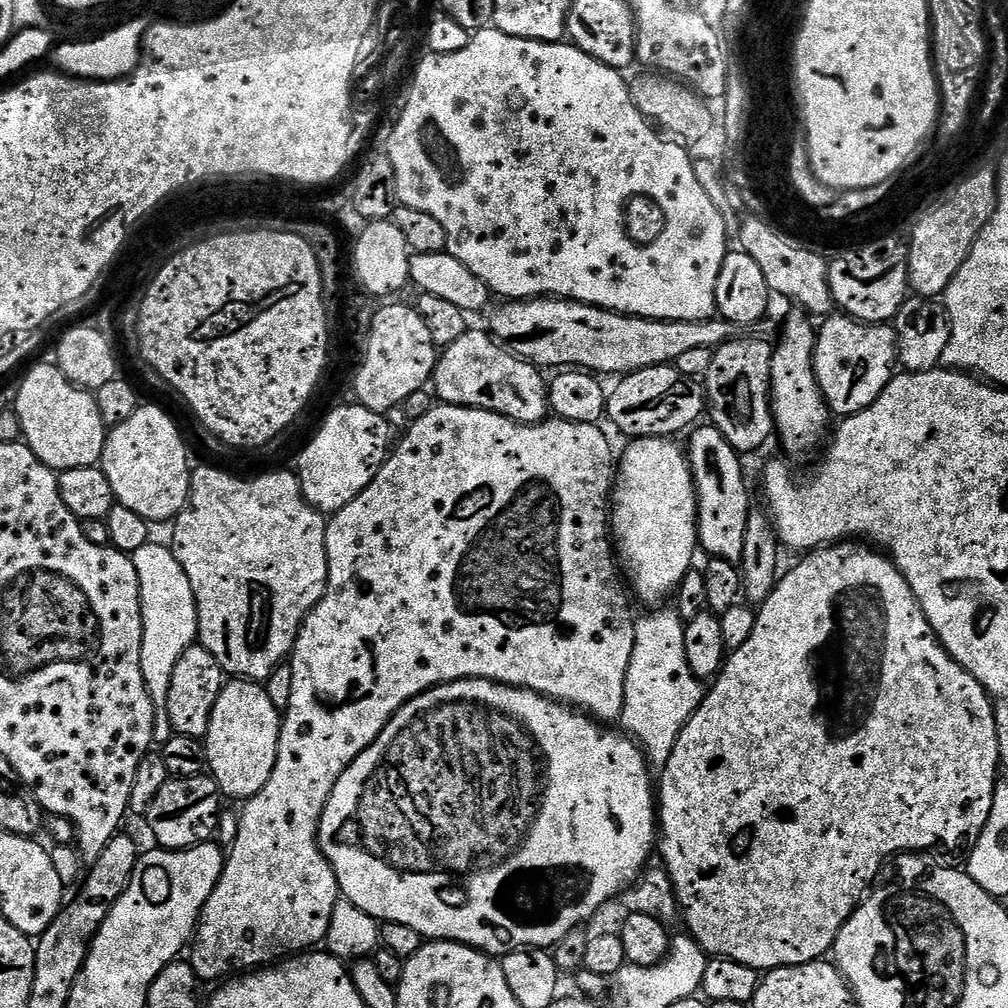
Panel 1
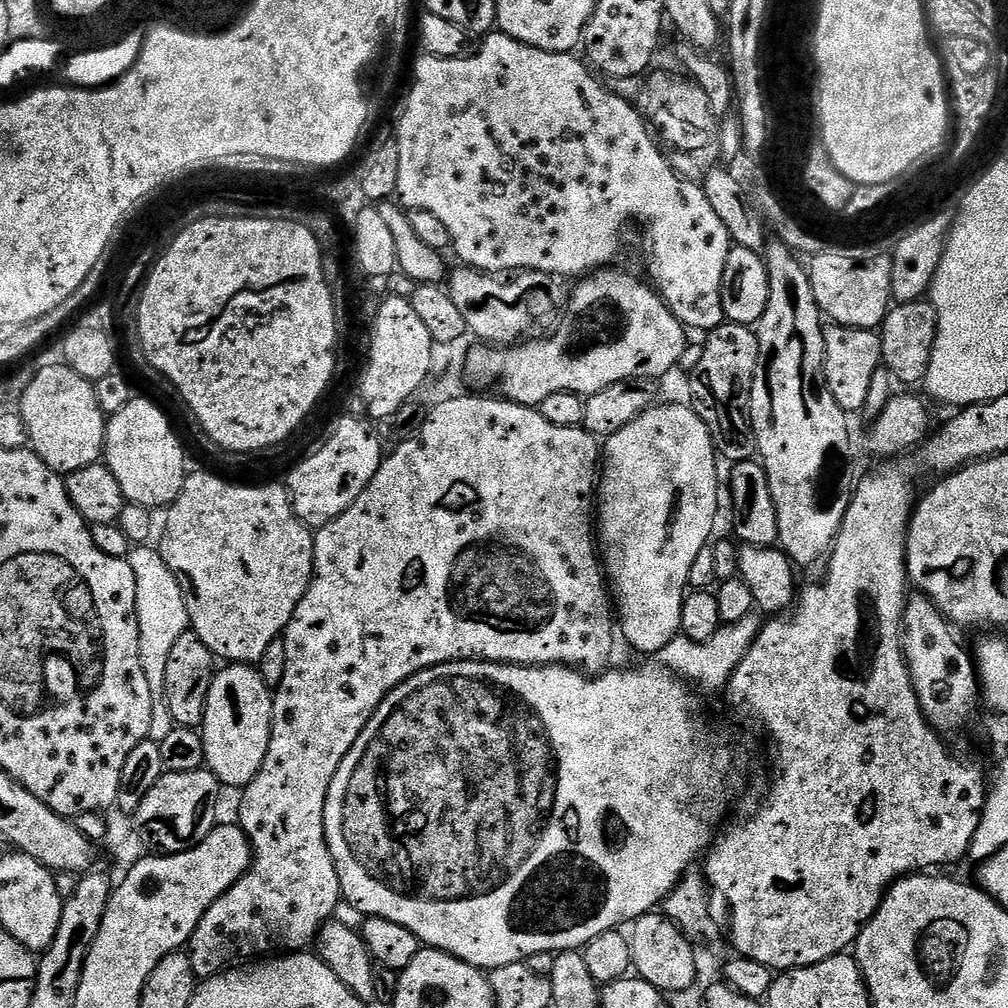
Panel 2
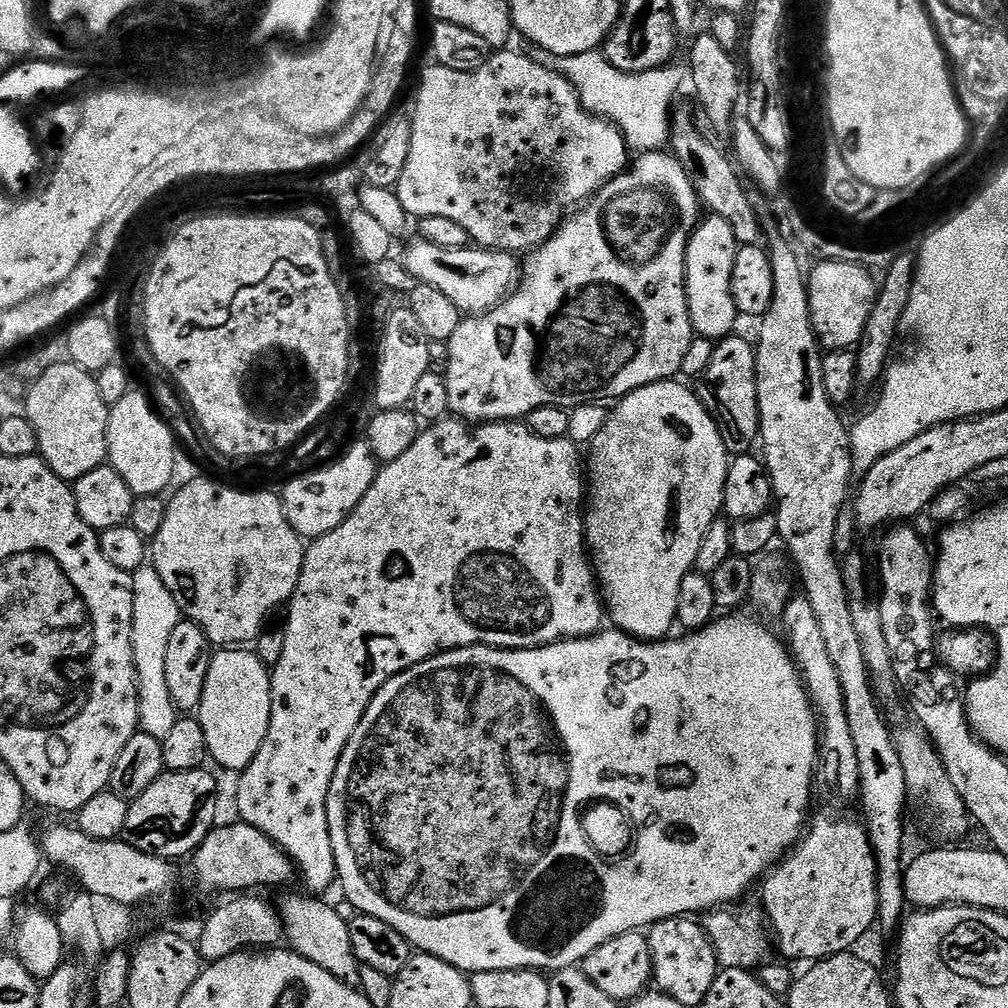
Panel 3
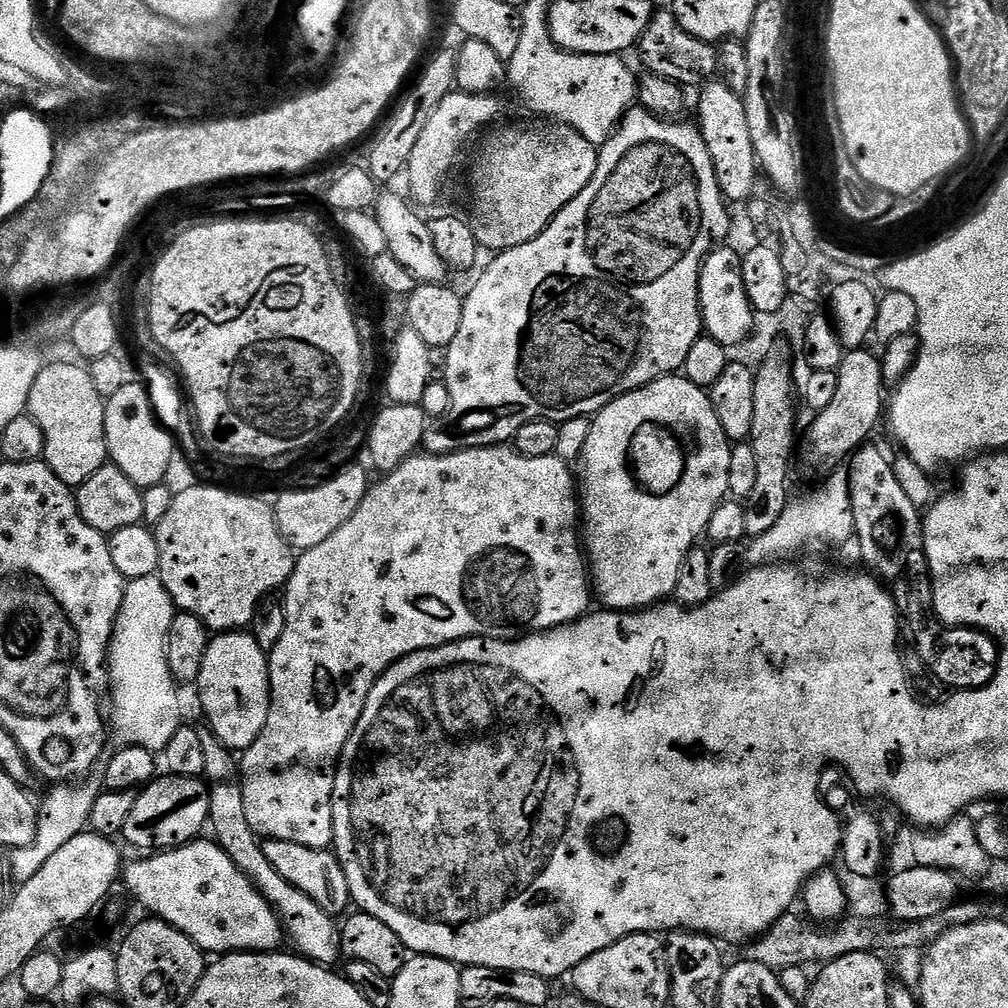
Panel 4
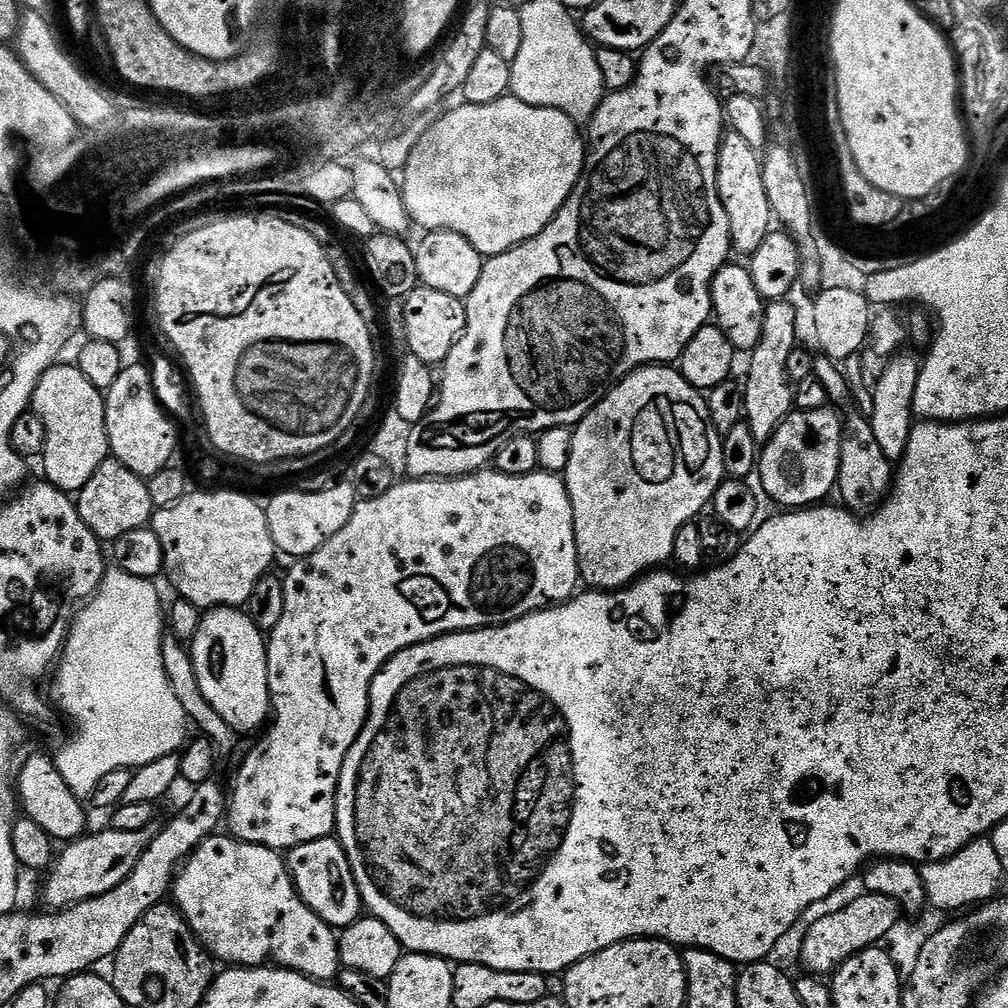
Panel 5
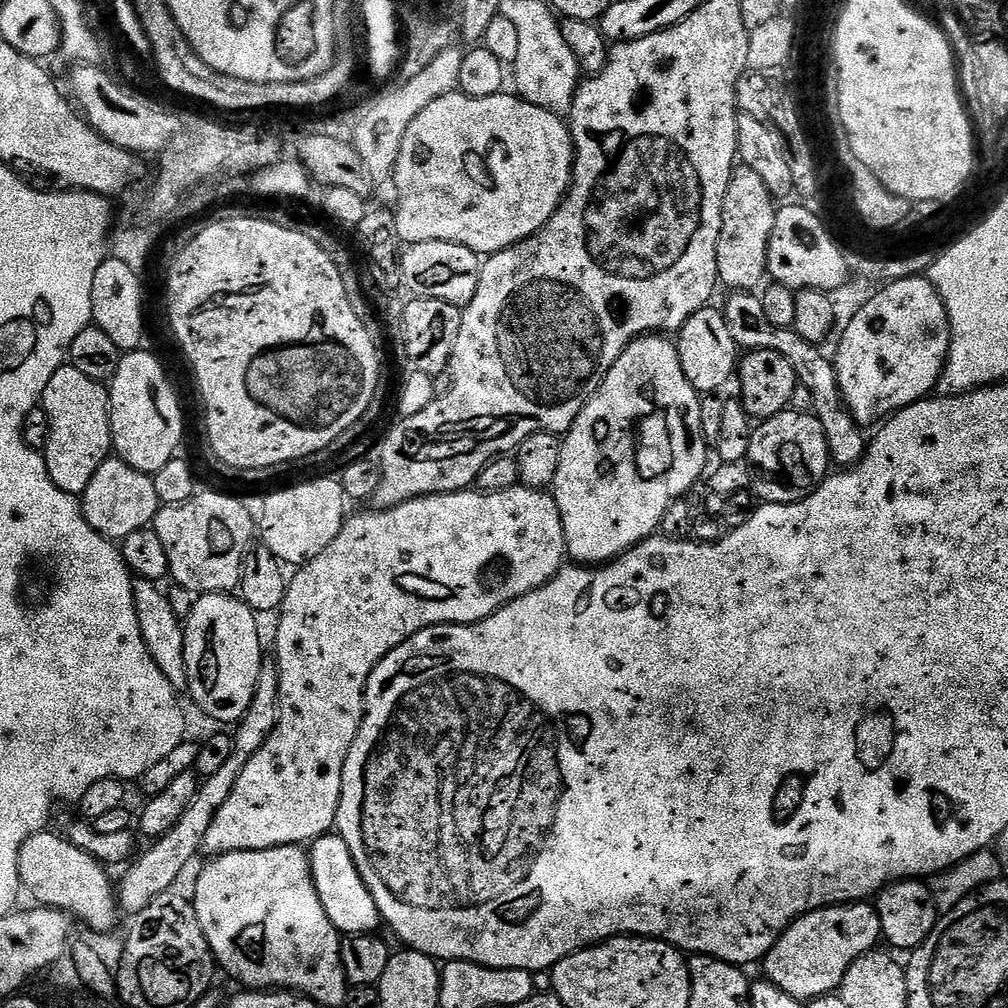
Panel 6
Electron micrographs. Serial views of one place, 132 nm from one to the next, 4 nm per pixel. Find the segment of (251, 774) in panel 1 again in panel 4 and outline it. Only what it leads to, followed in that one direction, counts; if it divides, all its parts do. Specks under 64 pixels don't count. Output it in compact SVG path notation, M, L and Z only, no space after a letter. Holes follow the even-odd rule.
M244 630L222 632L213 635L208 642L206 656L202 658L202 670L195 687L200 688L200 704L204 707L207 727L230 749L248 748L262 734L268 717L268 707L272 705L272 687L268 684L269 653Z

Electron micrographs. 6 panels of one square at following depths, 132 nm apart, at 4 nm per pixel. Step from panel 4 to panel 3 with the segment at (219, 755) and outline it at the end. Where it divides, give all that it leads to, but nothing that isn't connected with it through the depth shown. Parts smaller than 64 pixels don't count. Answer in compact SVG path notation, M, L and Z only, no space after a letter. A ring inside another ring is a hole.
M312 894L288 896L278 904L280 920L284 923L284 940L287 947L302 958L322 966L326 974L334 974L343 984L359 985L360 963L354 954L354 945L350 943L350 926L342 918L337 905L327 904L324 898Z

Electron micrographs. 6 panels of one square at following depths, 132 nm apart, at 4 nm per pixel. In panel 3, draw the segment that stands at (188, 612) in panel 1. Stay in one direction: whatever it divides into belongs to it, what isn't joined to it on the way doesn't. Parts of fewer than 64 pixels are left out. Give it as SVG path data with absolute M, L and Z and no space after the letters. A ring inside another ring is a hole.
M145 566L134 573L134 622L132 623L132 649L136 663L136 681L140 684L140 728L160 741L170 734L178 713L166 686L166 649L174 626L182 618L174 594L166 590L166 582L156 573L155 568Z

